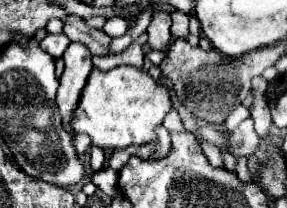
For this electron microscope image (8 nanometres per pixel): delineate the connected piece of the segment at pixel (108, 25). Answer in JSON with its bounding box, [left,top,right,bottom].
[103,17,126,37]

